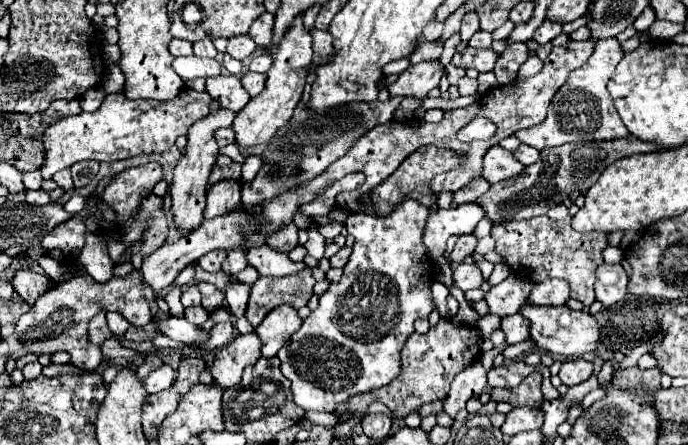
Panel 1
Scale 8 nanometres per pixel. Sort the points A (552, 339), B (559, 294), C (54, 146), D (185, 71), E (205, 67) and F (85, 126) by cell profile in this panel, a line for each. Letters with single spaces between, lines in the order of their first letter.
A
B
C F
D E

